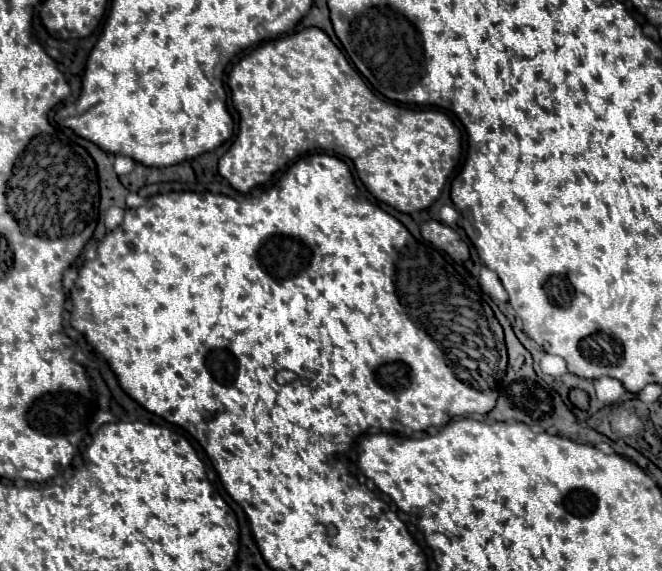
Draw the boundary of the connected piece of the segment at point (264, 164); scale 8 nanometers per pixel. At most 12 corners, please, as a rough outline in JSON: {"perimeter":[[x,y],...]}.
{"perimeter":[[318,27],[232,67],[240,193],[296,157],[350,159],[430,207],[460,157],[438,109],[376,97]]}

